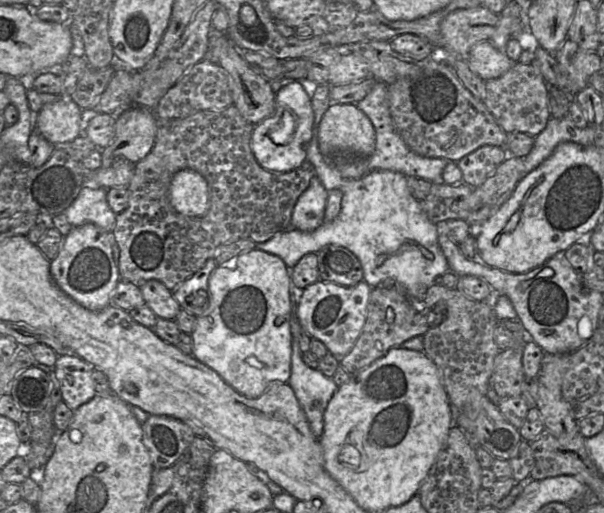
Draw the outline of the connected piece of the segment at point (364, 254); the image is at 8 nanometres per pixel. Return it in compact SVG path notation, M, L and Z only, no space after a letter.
M312 134L307 160L314 166L315 176L320 179L328 192L333 189L339 189L342 192L340 213L334 220L323 222L313 231L300 231L294 228L282 231L265 242L257 243L256 249L278 256L288 268L293 269L306 254L317 253L327 245L342 246L358 258L363 268L363 280L370 287L379 287L386 280L394 280L411 301L424 303L429 287L439 283L440 277L449 272L450 268L438 243L436 225L428 219L419 201L411 194L407 176L390 170L375 170L360 179L343 178L329 158L321 153L319 134Z

